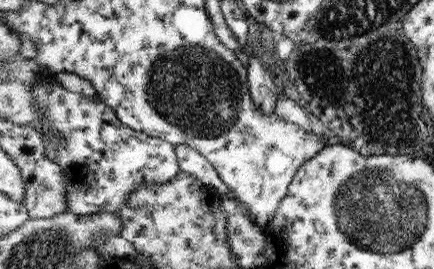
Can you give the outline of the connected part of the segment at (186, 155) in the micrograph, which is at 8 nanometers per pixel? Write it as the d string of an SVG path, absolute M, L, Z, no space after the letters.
M186 144L175 145L175 149L179 160L179 169L182 172L200 179L204 184L214 186L221 195L228 196L237 203L234 190L220 180L215 166L204 157L204 154L201 154L195 147Z

